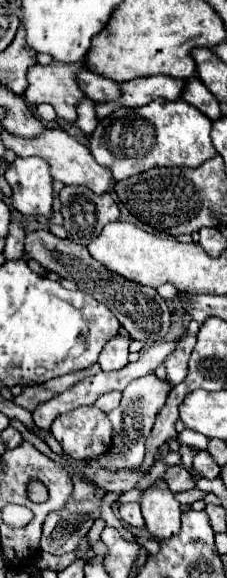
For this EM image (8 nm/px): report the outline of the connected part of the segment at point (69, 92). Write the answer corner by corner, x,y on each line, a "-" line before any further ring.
54,61
50,65
34,65
28,71
28,89
26,101
40,105
50,103
56,109
60,119
70,123
76,121
76,105
86,99
84,91
78,87
78,71
86,69
86,63
60,63

